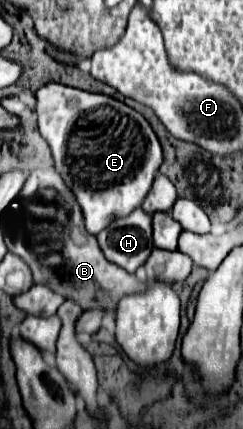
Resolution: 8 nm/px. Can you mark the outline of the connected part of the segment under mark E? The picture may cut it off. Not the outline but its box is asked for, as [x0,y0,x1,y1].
[34,83,162,235]

